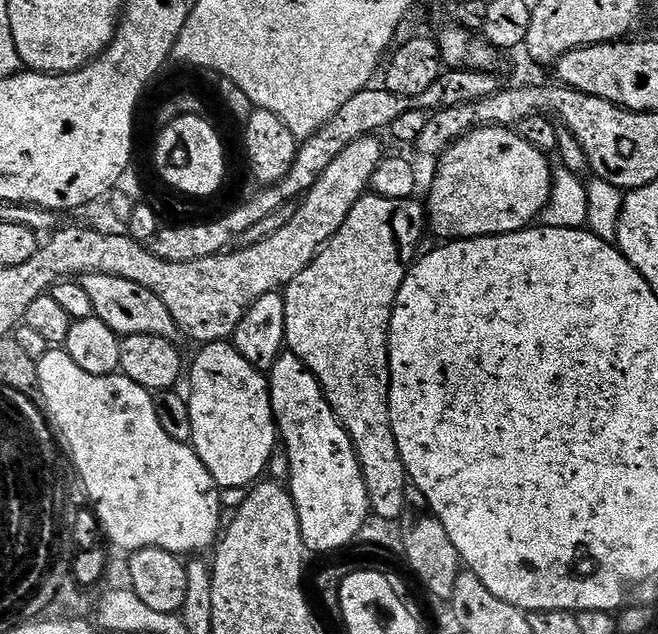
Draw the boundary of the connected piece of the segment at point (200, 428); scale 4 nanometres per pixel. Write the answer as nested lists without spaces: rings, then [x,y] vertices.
[[[214,340],[201,348],[192,364],[192,393],[186,396],[192,427],[190,444],[216,479],[217,488],[247,489],[263,477],[260,475],[267,470],[276,444],[278,448],[268,378],[237,350],[235,343]]]

